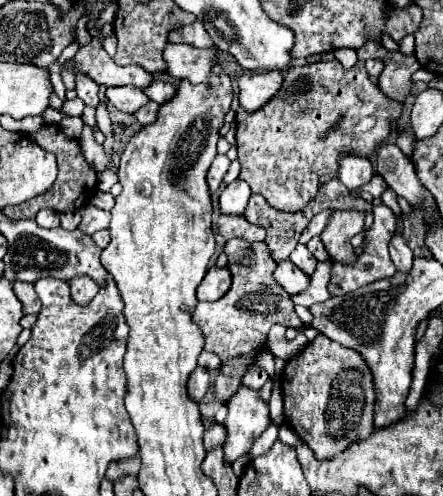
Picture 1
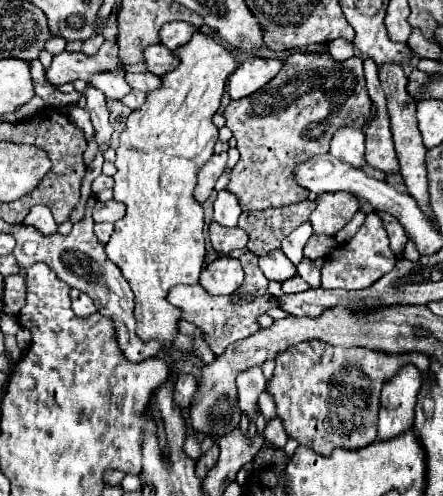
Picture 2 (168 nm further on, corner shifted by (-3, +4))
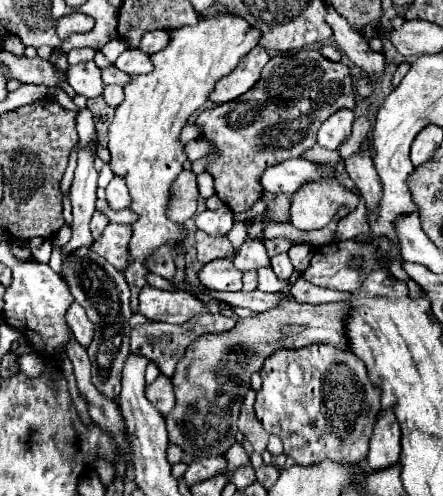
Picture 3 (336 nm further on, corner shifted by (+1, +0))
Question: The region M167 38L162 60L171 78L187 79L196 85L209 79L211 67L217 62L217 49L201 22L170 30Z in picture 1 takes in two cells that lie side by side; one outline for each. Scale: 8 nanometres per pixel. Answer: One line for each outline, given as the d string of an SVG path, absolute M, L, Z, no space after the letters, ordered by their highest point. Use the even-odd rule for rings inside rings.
M198 21L182 26L182 28L170 30L167 34L167 38L168 43L171 44L186 44L189 47L199 49L214 47L209 33L205 31L203 24Z
M167 43L162 52L165 72L171 78L187 79L190 84L204 83L217 62L216 50L216 47L199 49L186 44Z

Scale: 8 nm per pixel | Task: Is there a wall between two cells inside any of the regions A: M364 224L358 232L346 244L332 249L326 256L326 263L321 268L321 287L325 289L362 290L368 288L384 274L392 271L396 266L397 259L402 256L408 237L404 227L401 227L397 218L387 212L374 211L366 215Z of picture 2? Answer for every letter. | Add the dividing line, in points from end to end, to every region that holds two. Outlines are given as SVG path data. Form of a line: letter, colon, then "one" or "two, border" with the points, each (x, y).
A: two, border (377, 211), (376, 213), (380, 217), (388, 238), (389, 249), (397, 258)

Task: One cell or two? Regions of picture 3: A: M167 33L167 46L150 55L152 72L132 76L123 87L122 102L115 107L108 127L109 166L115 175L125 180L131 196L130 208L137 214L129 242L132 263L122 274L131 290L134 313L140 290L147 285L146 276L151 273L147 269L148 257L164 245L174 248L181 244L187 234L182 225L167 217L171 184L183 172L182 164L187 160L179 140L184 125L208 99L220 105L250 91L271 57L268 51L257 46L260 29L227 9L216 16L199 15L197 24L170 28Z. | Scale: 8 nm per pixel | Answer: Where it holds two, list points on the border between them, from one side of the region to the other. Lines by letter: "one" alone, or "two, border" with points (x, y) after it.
A: two, border (256, 45), (214, 85), (214, 88), (207, 96), (208, 98)

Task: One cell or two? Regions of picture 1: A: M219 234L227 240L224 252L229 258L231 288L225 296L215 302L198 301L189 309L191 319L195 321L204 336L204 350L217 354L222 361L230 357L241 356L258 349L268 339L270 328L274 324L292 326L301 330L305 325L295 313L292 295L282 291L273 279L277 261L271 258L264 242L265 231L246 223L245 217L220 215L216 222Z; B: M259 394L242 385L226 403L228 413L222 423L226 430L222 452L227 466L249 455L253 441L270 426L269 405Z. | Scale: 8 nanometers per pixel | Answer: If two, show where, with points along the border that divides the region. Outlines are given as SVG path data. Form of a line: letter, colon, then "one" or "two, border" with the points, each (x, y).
A: two, border (227, 241), (232, 238), (243, 239), (247, 242), (263, 241)
B: one

